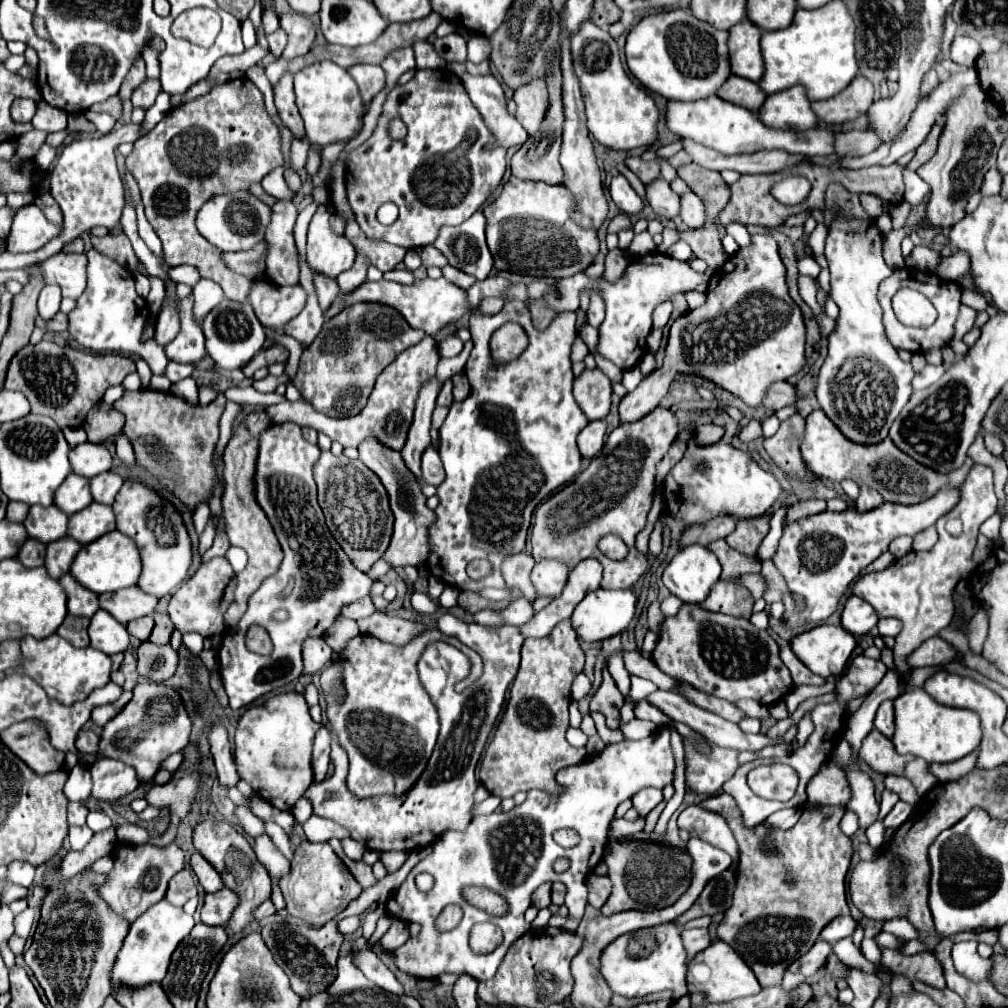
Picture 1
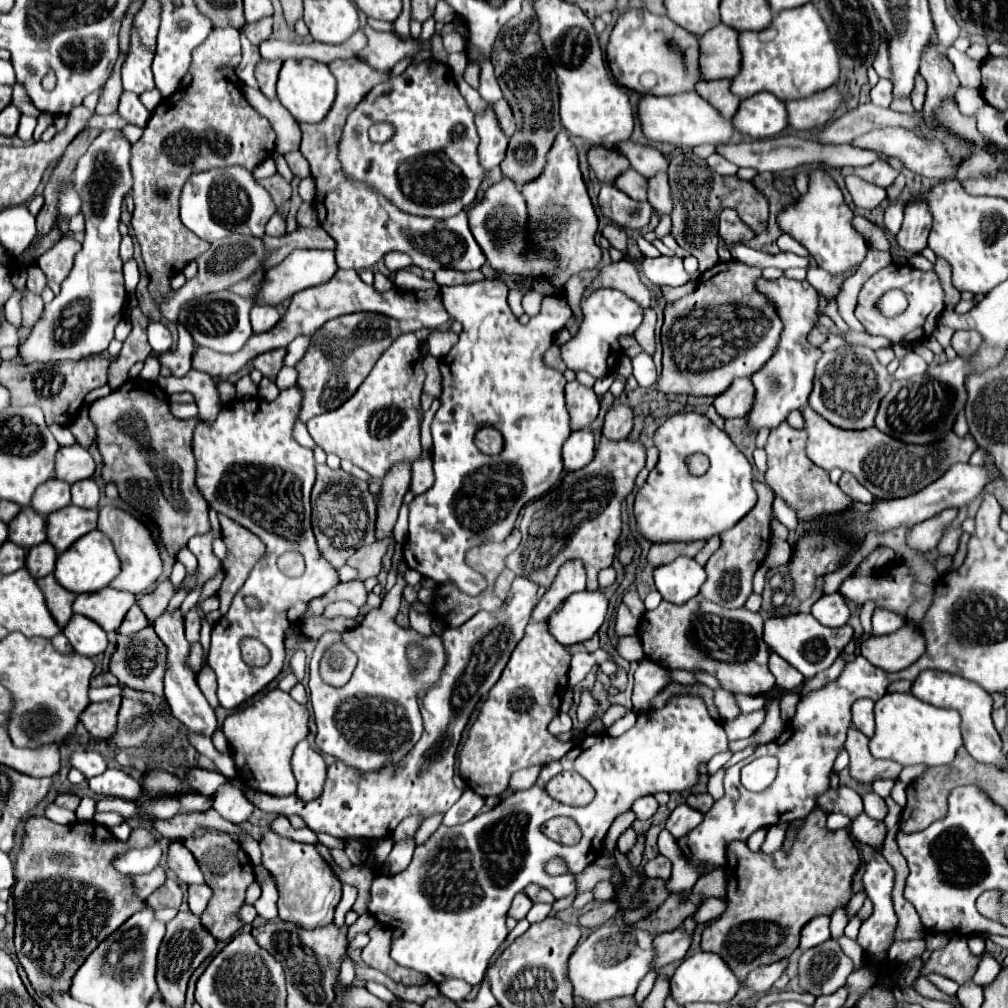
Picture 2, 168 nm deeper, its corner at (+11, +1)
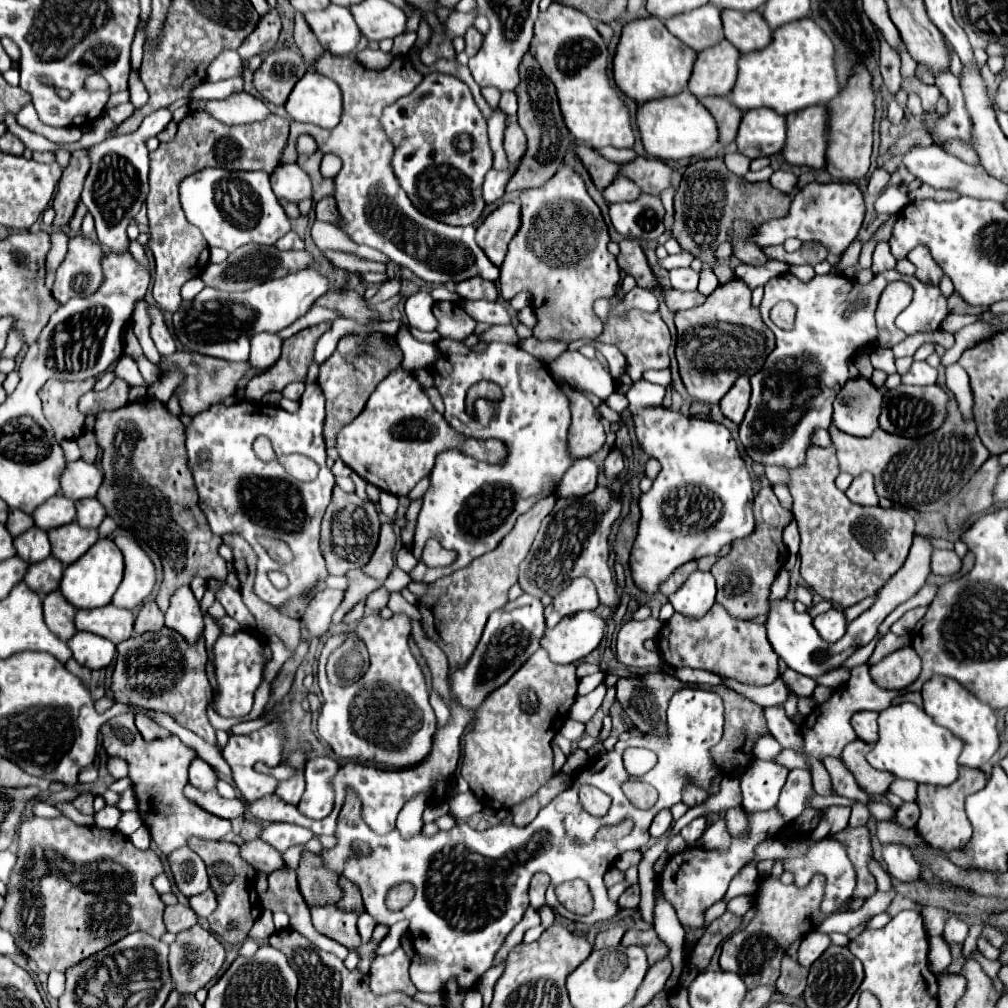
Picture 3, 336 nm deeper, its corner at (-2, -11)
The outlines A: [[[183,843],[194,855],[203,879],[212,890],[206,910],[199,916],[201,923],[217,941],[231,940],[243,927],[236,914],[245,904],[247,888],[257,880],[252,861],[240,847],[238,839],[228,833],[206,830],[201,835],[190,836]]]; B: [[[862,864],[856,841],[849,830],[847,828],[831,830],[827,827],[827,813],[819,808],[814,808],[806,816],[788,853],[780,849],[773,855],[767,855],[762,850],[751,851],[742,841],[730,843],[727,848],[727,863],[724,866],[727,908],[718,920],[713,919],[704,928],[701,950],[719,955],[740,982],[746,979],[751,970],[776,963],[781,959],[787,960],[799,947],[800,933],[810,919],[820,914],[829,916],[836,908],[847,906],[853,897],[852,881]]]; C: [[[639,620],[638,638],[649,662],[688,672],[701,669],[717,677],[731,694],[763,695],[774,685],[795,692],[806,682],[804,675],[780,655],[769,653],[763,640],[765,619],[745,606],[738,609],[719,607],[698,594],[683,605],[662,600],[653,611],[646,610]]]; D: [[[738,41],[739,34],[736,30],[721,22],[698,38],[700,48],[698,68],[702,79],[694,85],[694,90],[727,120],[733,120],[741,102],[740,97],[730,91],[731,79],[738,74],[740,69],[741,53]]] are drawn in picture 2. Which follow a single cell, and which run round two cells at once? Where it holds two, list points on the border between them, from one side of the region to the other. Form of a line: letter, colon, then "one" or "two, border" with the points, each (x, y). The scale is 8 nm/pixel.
A: one
B: one
C: two, border (770, 654), (767, 666), (769, 672), (774, 677), (775, 684)
D: two, border (702, 79), (727, 78), (730, 80)

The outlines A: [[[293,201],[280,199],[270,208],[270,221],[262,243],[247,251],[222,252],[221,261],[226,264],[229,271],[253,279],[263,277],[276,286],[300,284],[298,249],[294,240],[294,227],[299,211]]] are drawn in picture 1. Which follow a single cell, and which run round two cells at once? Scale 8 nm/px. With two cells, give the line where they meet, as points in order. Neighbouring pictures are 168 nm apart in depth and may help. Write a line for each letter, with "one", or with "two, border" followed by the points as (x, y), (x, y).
A: two, border (265, 241), (265, 269), (263, 276)

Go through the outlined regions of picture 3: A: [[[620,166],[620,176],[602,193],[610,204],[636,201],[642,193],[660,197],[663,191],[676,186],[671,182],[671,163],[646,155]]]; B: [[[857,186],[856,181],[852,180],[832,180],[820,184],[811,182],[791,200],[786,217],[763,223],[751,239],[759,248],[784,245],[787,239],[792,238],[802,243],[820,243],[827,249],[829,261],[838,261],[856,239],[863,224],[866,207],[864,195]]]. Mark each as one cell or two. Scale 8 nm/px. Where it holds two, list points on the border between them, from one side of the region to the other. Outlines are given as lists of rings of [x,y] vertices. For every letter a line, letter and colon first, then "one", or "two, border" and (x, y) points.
A: two, border (620, 174), (629, 178), (642, 192)
B: one

